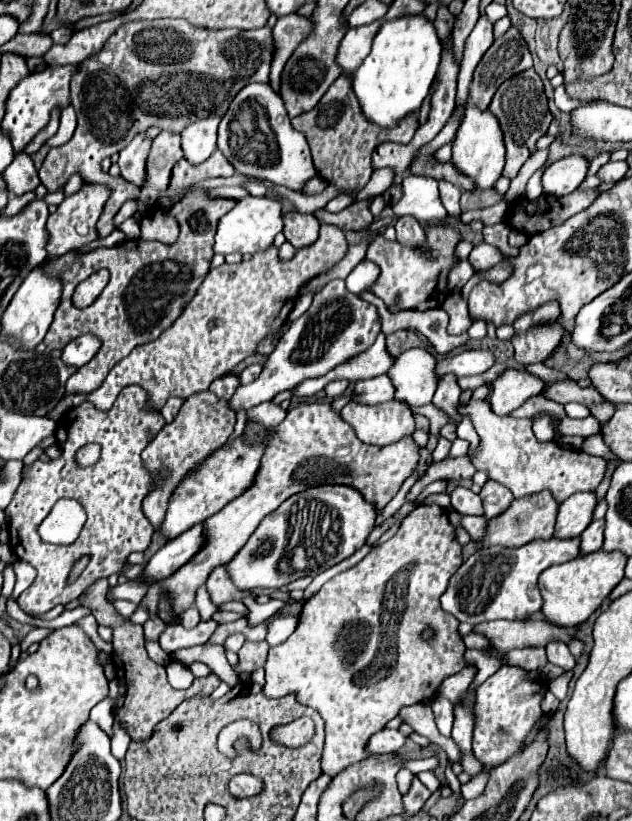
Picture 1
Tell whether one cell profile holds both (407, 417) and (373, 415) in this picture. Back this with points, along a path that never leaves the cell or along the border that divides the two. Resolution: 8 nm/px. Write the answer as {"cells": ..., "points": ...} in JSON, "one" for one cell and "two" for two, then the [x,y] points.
{"cells":"one","points":[[405,424],[383,428]]}

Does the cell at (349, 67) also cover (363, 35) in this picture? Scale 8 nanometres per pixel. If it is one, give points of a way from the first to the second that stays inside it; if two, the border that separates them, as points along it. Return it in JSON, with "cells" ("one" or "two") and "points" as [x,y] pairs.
{"cells":"one","points":[[350,51]]}

